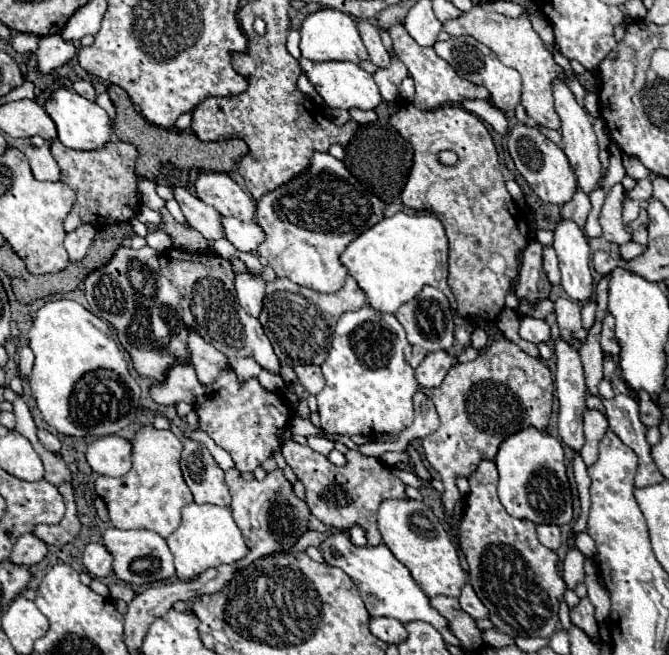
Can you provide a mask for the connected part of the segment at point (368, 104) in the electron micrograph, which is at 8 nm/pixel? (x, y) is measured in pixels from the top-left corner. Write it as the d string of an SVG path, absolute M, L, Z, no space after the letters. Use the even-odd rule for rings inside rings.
M301 57L299 59L302 72L308 76L308 80L314 84L314 88L318 90L318 94L324 98L328 108L360 108L360 110L374 110L380 102L382 96L378 92L378 86L372 78L372 74L368 74L366 70L362 70L358 64L354 62L314 62L308 58Z

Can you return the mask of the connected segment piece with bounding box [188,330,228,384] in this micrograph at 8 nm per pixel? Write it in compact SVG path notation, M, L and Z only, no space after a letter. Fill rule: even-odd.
M194 330L188 332L188 350L190 350L190 362L194 364L198 380L202 384L212 384L218 372L228 364L228 358L222 356L222 352L218 352L204 338L200 338Z

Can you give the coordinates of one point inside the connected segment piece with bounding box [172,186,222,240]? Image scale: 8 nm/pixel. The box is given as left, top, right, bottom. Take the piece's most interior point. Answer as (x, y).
(200, 216)

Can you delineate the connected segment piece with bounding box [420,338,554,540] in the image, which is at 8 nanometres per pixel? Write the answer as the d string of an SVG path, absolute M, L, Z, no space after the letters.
M500 338L486 346L476 360L450 368L442 386L420 390L434 402L440 416L440 428L426 436L422 446L426 460L442 476L444 492L440 500L444 506L444 520L450 526L452 538L458 540L460 522L454 516L454 506L462 500L462 494L458 492L454 478L468 478L482 458L494 460L498 446L506 436L528 426L538 430L546 428L554 400L552 374L542 360L526 356L514 342Z

